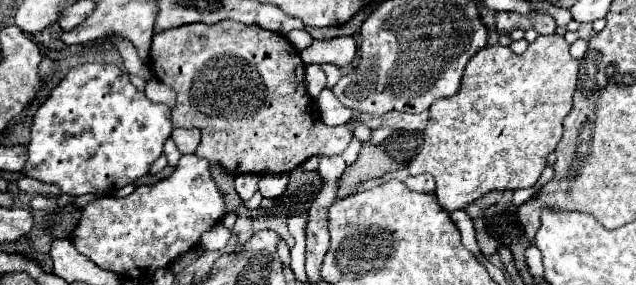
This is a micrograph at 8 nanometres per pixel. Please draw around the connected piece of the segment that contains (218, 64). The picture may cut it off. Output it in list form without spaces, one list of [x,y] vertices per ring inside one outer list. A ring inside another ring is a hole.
[[[220,21],[214,25],[206,25],[206,23],[190,23],[190,25],[182,25],[176,29],[168,29],[158,33],[152,39],[152,49],[150,49],[150,63],[154,69],[154,75],[170,85],[178,99],[176,99],[176,107],[172,109],[172,127],[198,127],[202,131],[202,141],[196,149],[198,157],[208,159],[210,163],[220,163],[228,173],[232,175],[242,175],[242,173],[254,173],[254,175],[280,175],[280,173],[290,173],[292,169],[300,167],[306,159],[310,159],[312,155],[338,155],[342,153],[348,143],[352,141],[354,133],[352,127],[360,121],[350,119],[346,125],[338,125],[338,127],[328,127],[326,123],[322,123],[320,113],[318,113],[318,105],[314,103],[314,99],[308,95],[306,85],[304,85],[304,73],[306,73],[306,65],[302,65],[300,53],[298,49],[294,49],[294,45],[290,45],[290,41],[286,41],[286,37],[282,33],[272,33],[262,29],[260,25],[244,25],[244,23],[236,23],[236,21]]]

